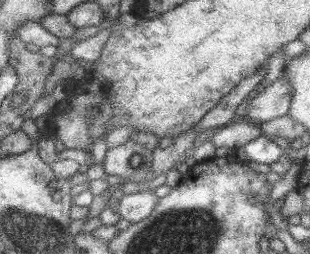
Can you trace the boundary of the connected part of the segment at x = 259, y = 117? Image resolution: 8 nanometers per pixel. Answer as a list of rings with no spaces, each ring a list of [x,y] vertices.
[[[281,74],[278,79],[259,92],[246,109],[245,120],[255,124],[262,124],[277,117],[287,115],[290,110],[293,87],[289,77]]]

